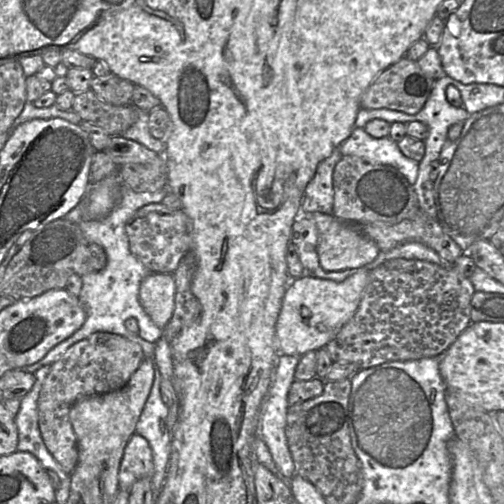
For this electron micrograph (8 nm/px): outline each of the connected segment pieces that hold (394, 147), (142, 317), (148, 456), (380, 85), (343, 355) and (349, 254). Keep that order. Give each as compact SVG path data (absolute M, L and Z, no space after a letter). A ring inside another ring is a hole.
M353 128L349 137L340 144L343 156L357 156L372 165L390 165L414 185L419 163L409 159L400 151L397 142L389 137L373 138L363 128Z
M121 182L118 203L105 218L99 220L85 219L85 200L87 194L78 206L63 217L78 224L88 241L98 244L104 249L107 263L102 270L82 276L83 284L79 299L86 312L86 320L83 325L71 336L49 350L39 361L22 368L23 370L35 373L42 366L52 365L72 345L96 332L114 333L133 340L142 347L145 357L153 359L155 342L161 338L162 329L151 320L139 299L141 282L151 272L132 254L125 228L130 218L138 209L147 204L161 203L162 199L169 192L168 189L159 189L154 192L135 192L127 184ZM128 318L135 318L137 320L139 326L137 334L126 329L125 321Z
M134 432L124 449L119 468L119 489L130 491L134 483L154 473L152 450L148 441Z
M403 57L373 80L360 98L360 108L389 109L414 115L423 108L434 83L435 80L421 70L417 61Z
M392 259L368 272L368 280L353 317L326 345L331 359L348 361L360 369L393 360L416 360L440 357L471 324L471 298L475 289L469 278L450 265L437 265L428 261Z
M312 213L308 215L318 231L317 253L321 267L326 271L359 269L370 264L378 256L380 250L377 244L369 238L361 227L353 222L347 222L332 214Z

